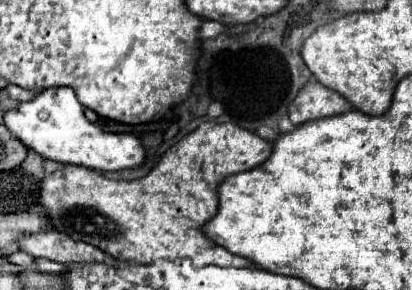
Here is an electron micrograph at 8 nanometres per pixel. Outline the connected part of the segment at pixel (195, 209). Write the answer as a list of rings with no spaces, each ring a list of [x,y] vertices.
[[[203,122],[197,130],[187,134],[181,142],[169,148],[159,164],[139,180],[123,182],[123,180],[107,180],[95,170],[87,170],[81,166],[65,166],[55,174],[47,176],[41,182],[39,202],[45,206],[45,212],[55,226],[55,230],[69,234],[73,240],[83,240],[87,244],[97,246],[107,252],[115,260],[127,260],[137,264],[149,264],[157,260],[181,260],[191,258],[195,266],[233,266],[233,268],[249,268],[253,262],[247,258],[235,256],[225,248],[217,246],[203,232],[203,226],[217,214],[217,188],[219,184],[231,176],[245,170],[251,170],[263,164],[273,152],[273,144],[259,138],[255,132],[239,128],[235,124],[215,124]]]

